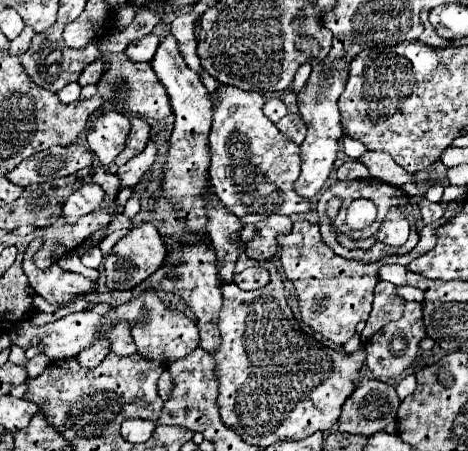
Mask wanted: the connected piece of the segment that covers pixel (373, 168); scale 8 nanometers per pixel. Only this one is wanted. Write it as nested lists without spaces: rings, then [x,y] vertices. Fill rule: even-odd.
[[[366,151],[356,161],[368,167],[370,177],[384,181],[384,183],[390,183],[394,187],[402,187],[404,183],[426,183],[426,181],[420,181],[418,175],[412,175],[412,173],[404,171],[400,165],[396,165],[394,159],[386,153]]]

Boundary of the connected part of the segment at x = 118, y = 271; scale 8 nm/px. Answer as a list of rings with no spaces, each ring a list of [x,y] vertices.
[[[144,223],[140,227],[134,227],[124,239],[120,239],[112,253],[104,259],[104,271],[106,271],[106,285],[110,289],[132,289],[138,283],[142,283],[144,279],[148,279],[158,267],[162,267],[166,257],[166,247],[164,241],[158,233],[158,229],[152,223]]]

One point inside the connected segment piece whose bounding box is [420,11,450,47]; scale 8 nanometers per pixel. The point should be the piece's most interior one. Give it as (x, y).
(429, 36)

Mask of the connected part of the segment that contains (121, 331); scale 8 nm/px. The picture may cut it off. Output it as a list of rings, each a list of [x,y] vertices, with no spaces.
[[[120,321],[118,325],[114,325],[108,333],[110,337],[110,351],[116,353],[116,355],[122,355],[122,357],[128,357],[128,355],[134,355],[136,353],[136,345],[132,343],[132,335],[130,335],[130,327]]]

